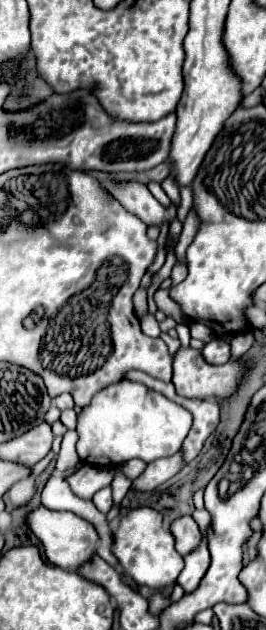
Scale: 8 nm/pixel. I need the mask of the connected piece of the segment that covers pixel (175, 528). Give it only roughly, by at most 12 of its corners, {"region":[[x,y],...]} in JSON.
{"region":[[190,515],[170,525],[176,551],[190,553],[200,543],[200,529]]}

